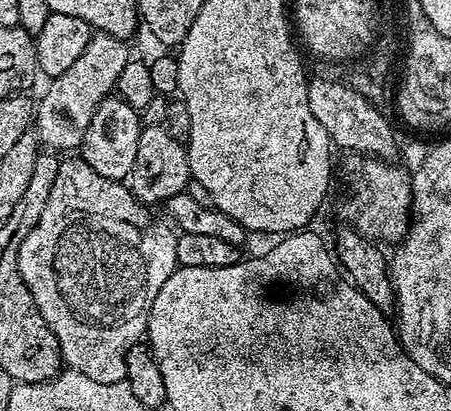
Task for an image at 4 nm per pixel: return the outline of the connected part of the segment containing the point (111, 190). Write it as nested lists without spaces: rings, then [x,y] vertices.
[[[68,156],[61,161],[38,224],[34,224],[30,236],[18,248],[22,278],[34,296],[38,312],[42,312],[42,320],[46,320],[58,340],[63,365],[90,376],[90,380],[98,380],[98,384],[118,384],[127,379],[126,352],[145,337],[154,296],[178,268],[177,231],[167,221],[152,218],[148,210],[151,209],[138,201],[123,181],[98,176],[83,158]]]

